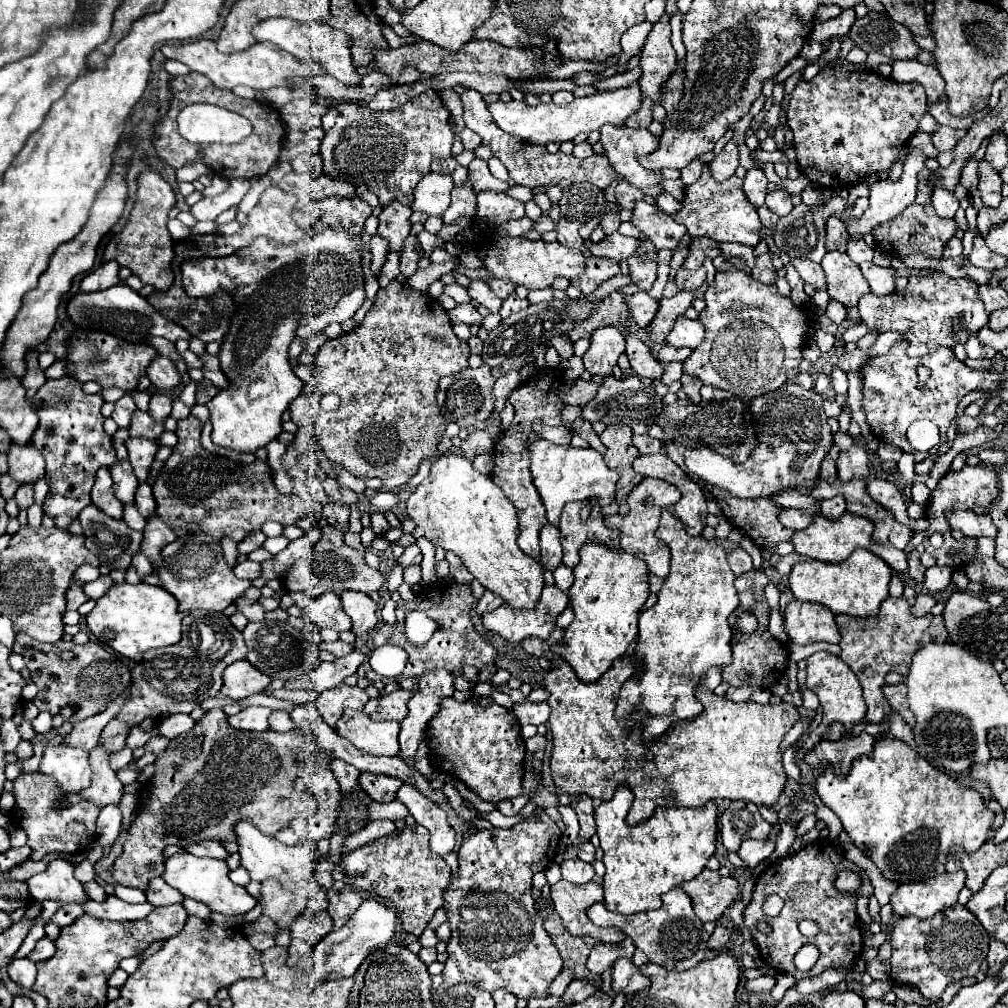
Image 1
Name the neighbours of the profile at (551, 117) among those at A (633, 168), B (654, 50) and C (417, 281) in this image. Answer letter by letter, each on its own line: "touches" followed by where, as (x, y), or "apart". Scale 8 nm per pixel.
A: touches (611, 124)
B: touches (640, 89)
C: apart

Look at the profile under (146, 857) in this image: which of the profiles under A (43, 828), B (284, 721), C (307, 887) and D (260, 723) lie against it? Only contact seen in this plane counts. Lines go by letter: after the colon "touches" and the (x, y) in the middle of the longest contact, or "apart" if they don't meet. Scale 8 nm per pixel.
A: apart
B: touches (281, 732)
C: touches (254, 823)
D: touches (243, 730)

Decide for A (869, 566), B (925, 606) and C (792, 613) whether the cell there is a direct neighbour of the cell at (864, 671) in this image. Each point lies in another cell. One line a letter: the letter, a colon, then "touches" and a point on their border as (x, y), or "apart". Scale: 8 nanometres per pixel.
A: touches (862, 616)
B: touches (918, 614)
C: touches (837, 628)

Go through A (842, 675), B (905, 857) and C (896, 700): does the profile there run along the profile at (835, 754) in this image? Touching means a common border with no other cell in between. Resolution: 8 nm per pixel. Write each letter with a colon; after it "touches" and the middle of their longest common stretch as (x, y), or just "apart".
A: touches (813, 746)
B: touches (867, 754)
C: apart

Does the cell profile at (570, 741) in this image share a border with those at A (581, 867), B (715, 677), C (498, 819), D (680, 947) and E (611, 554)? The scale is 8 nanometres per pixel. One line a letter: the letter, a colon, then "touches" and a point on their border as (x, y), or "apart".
A: apart
B: touches (708, 688)
C: apart
D: apart
E: touches (589, 681)

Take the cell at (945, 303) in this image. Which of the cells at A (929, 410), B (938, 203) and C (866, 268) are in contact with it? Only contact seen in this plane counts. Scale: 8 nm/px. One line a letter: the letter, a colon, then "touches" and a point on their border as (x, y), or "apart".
A: touches (923, 355)
B: apart
C: touches (881, 295)

